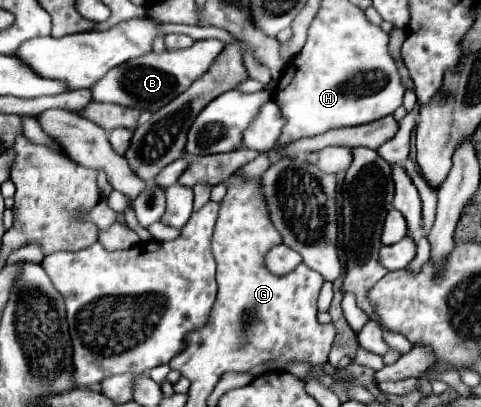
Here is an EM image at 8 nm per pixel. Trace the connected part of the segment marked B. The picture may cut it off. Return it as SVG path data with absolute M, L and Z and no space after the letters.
M204 39L196 41L188 49L178 51L162 51L162 53L148 53L144 57L138 57L134 61L128 61L120 67L114 67L110 73L106 73L104 79L100 79L94 87L94 101L106 101L106 103L120 103L138 107L142 111L158 111L166 103L170 103L174 97L184 93L206 69L210 69L214 57L222 53L222 47L226 47L218 39Z

